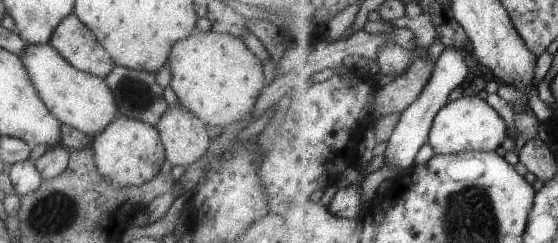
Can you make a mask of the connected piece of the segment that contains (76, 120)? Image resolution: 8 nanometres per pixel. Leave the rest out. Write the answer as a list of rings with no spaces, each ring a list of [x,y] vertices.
[[[49,42],[45,45],[27,44],[20,60],[44,106],[61,124],[83,132],[91,140],[118,116],[114,95],[103,78],[76,70]]]

